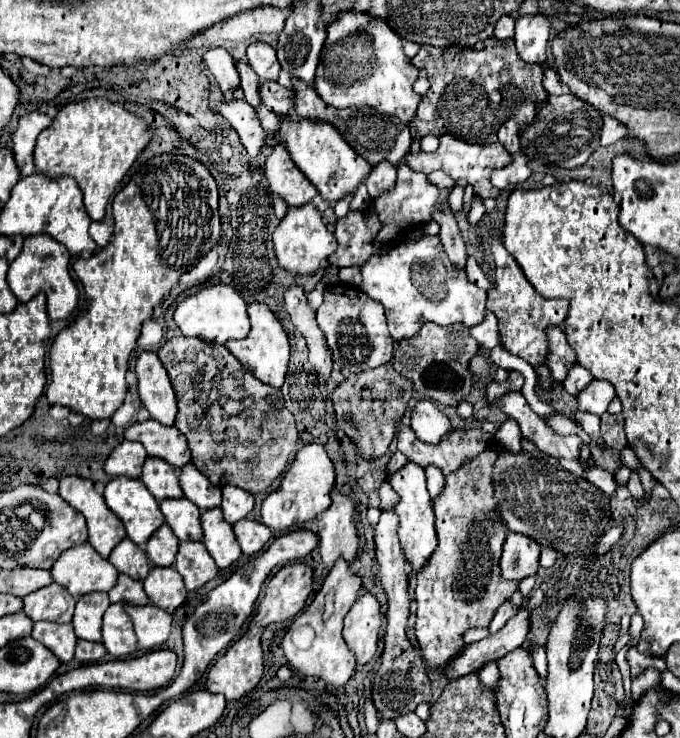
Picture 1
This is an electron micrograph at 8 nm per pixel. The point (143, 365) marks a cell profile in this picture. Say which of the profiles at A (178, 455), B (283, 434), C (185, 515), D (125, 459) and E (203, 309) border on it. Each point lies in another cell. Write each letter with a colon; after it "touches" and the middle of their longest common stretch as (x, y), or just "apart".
A: touches (161, 423)
B: touches (171, 385)
C: apart
D: apart
E: apart

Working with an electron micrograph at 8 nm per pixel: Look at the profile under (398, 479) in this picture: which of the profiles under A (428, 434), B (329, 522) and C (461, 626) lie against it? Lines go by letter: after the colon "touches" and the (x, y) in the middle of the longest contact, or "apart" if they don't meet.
A: apart
B: apart
C: touches (437, 540)

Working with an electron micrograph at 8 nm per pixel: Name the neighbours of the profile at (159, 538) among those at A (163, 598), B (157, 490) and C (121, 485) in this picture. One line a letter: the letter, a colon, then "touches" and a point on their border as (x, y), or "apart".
A: touches (162, 567)
B: apart
C: touches (153, 533)

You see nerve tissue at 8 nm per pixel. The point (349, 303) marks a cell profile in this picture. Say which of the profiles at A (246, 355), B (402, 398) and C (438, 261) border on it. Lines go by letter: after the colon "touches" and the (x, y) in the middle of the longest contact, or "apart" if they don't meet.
A: apart
B: touches (369, 369)
C: touches (383, 312)

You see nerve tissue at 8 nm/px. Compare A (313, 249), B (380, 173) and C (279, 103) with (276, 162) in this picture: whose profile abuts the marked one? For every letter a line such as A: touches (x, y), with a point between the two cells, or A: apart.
A: touches (300, 205)
B: apart
C: apart

